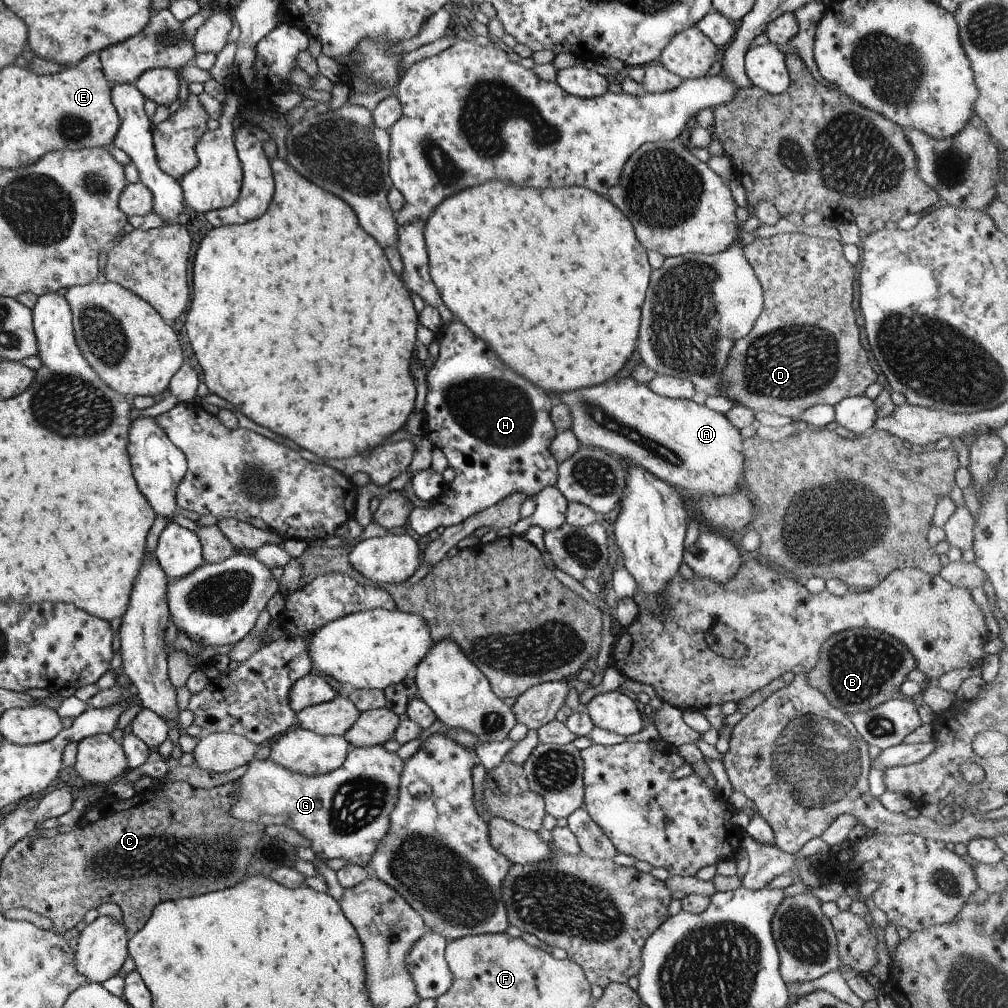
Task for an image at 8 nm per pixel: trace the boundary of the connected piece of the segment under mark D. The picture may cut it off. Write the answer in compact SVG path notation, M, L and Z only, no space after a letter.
M775 234L770 238L758 238L747 244L743 249L745 260L753 268L753 273L762 289L763 305L759 316L755 320L753 327L743 338L735 340L727 354L727 364L721 372L721 392L717 396L723 396L727 400L733 400L745 408L749 408L754 413L763 411L765 413L774 413L783 417L797 420L807 408L816 405L834 406L843 400L843 398L863 395L869 384L873 384L877 379L877 374L871 370L867 354L861 344L859 344L859 330L855 324L851 300L853 300L853 280L855 280L855 268L845 260L842 252L842 244L837 240L827 238L813 238L805 234Z

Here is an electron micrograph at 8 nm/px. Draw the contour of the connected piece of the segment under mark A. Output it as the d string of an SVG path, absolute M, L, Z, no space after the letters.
M629 376L614 377L590 388L552 394L551 398L554 403L564 404L568 408L571 416L570 430L581 446L596 447L622 462L637 464L673 488L681 488L694 495L723 496L733 494L737 488L745 485L739 430L731 426L723 414L709 410L703 404L695 404L690 399L658 396Z

